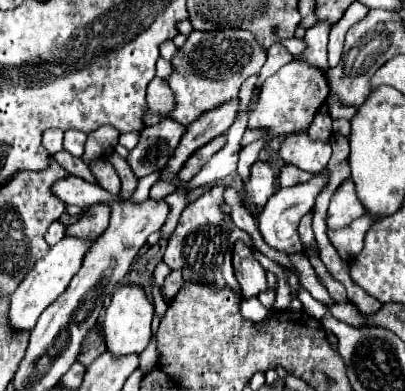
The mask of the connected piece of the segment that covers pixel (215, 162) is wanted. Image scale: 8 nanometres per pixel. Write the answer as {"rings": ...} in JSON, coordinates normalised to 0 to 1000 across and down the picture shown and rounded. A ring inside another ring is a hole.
{"rings":[[[642,223],[622,238],[622,253],[617,253],[617,274],[612,284],[602,284],[598,294],[583,299],[578,320],[563,330],[563,366],[494,432],[489,448],[479,448],[479,458],[449,468],[444,458],[435,458],[435,448],[420,458],[425,473],[435,473],[435,483],[449,483],[449,488],[474,488],[484,478],[499,478],[499,473],[514,473],[514,468],[528,468],[528,463],[543,463],[563,448],[573,448],[583,437],[583,417],[588,417],[588,391],[593,391],[593,355],[612,325],[612,294],[622,289],[622,274],[632,274],[637,263],[637,248],[642,248]]]}

